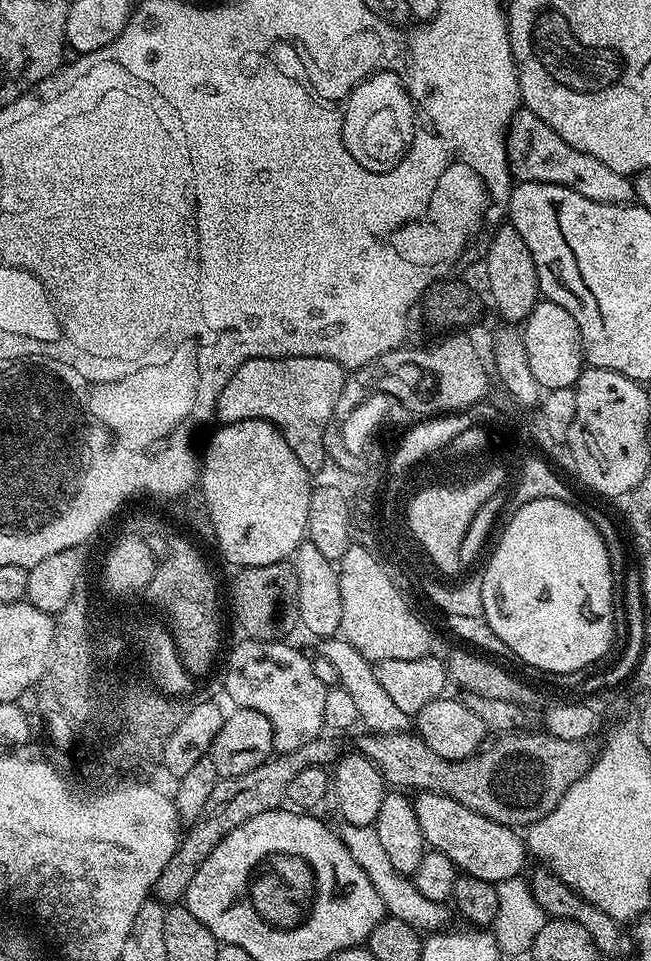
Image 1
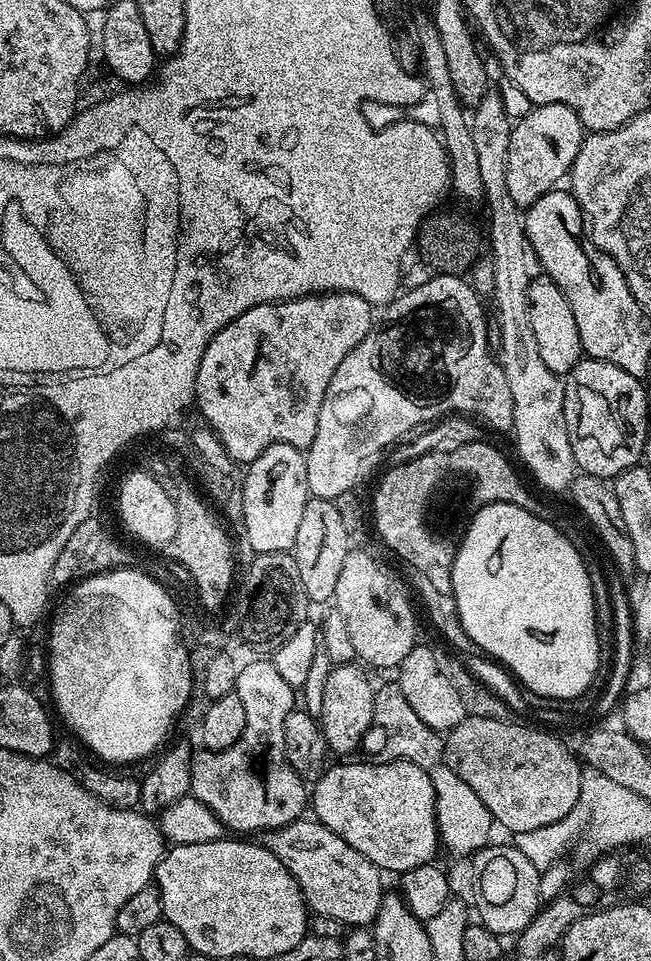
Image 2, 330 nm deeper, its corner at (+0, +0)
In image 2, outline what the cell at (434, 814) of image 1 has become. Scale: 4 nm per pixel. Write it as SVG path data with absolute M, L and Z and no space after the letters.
M390 760L387 762L379 762L380 764L348 764L352 762L336 762L336 764L327 769L319 780L315 781L314 787L310 792L310 808L314 813L315 819L320 821L330 830L334 831L342 837L345 842L358 850L359 854L364 855L370 862L376 864L376 867L385 873L396 872L395 874L403 874L412 868L417 868L423 864L433 863L437 859L436 848L438 849L438 833L436 831L436 795L434 794L434 786L430 782L430 778L426 774L426 770L422 770L417 764L410 763L409 760Z

